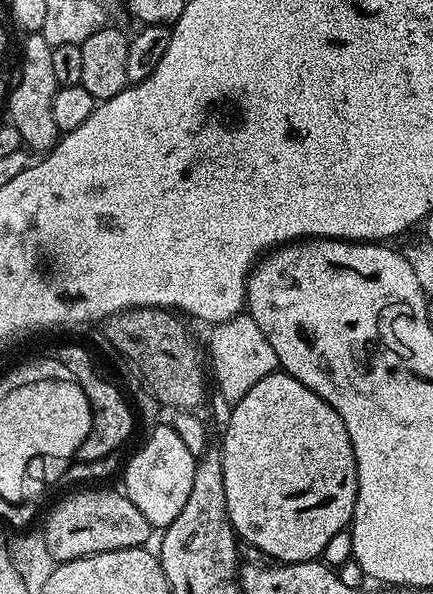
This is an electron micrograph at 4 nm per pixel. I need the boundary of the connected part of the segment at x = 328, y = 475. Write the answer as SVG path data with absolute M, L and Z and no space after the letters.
M274 372L263 376L243 400L232 403L225 439L219 443L223 460L223 488L229 522L242 543L266 554L266 559L286 562L312 562L320 559L327 540L352 523L357 499L357 465L343 420L311 388L290 374Z

